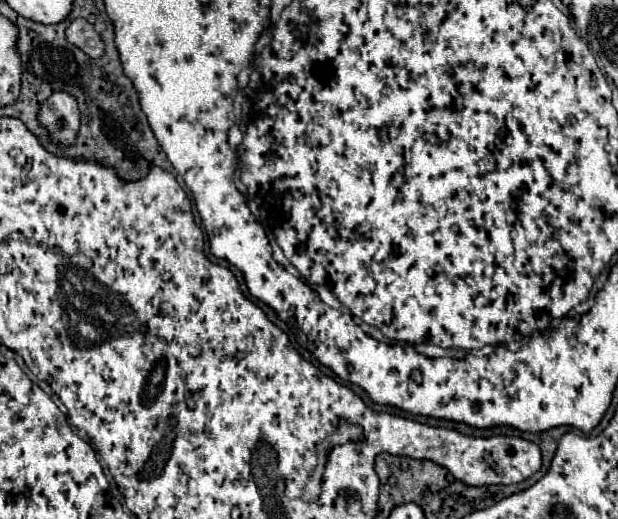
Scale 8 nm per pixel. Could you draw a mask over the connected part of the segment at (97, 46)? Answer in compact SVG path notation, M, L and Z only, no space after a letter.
M77 18L67 28L67 40L81 48L89 58L99 58L105 52L105 44L101 36L93 30L93 24L89 24L85 18Z

